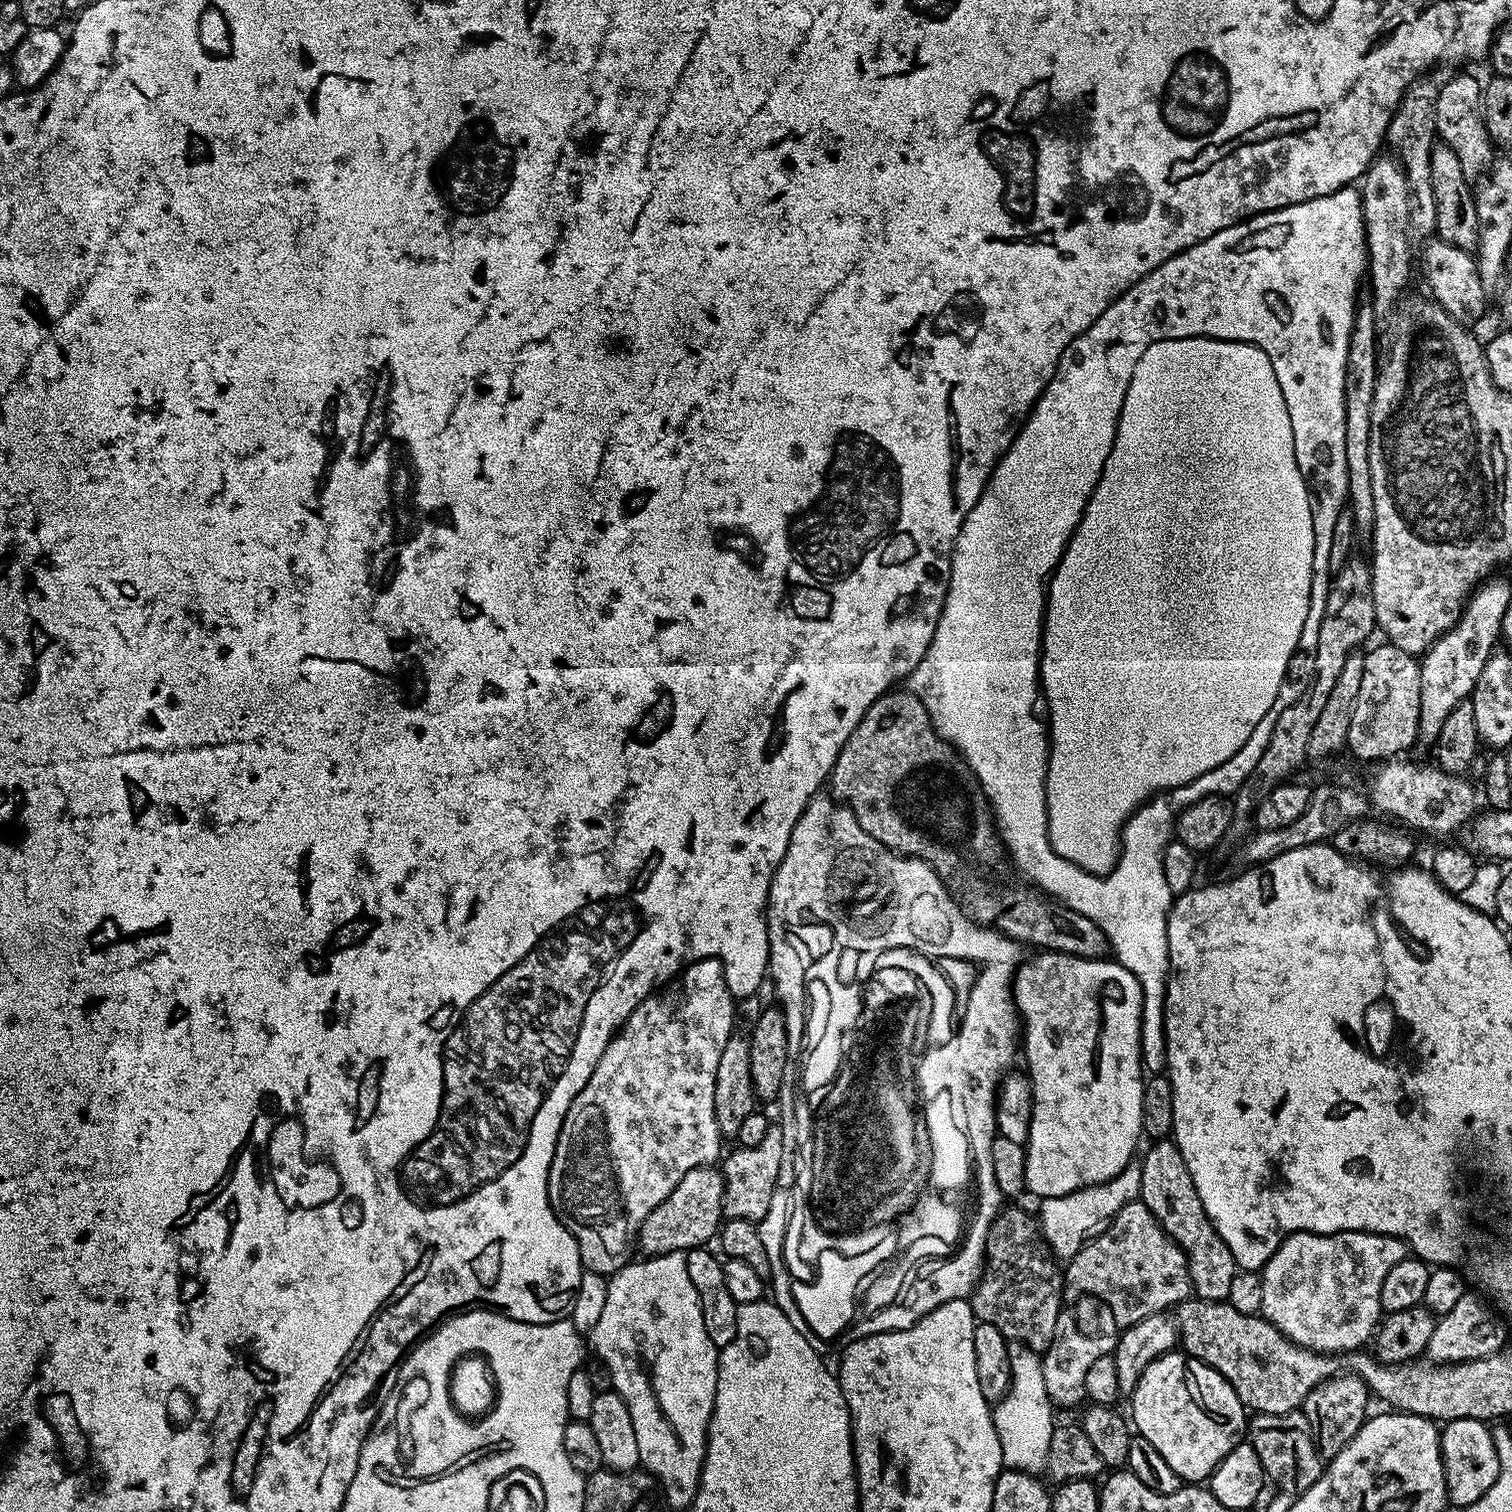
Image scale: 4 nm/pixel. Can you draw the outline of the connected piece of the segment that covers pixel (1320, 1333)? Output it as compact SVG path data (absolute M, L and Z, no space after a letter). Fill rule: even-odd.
M1294 1232L1285 1235L1275 1254L1267 1260L1260 1280L1260 1308L1264 1319L1269 1320L1283 1336L1299 1348L1325 1354L1355 1352L1373 1339L1382 1319L1380 1295L1382 1281L1398 1262L1409 1259L1410 1249L1397 1236L1383 1236L1377 1232L1335 1232L1314 1234Z

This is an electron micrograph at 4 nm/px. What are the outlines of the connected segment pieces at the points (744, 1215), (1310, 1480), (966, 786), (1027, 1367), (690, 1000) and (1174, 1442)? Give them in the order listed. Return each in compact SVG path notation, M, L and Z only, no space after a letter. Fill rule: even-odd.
M769 1123L766 1138L758 1146L733 1147L732 1153L722 1160L724 1173L724 1216L730 1220L751 1220L759 1222L770 1210L770 1198L776 1189L782 1166L782 1130L779 1123Z
M1300 1410L1286 1414L1253 1415L1250 1420L1250 1443L1262 1462L1265 1477L1271 1483L1273 1480L1288 1498L1308 1492L1310 1486L1318 1482L1326 1467L1325 1461L1316 1451L1316 1440L1312 1436L1310 1422Z
M889 690L869 706L834 762L830 788L831 784L832 799L843 802L852 811L854 818L858 818L858 826L862 826L870 838L878 838L882 846L902 856L925 860L941 878L948 878L963 864L992 864L1000 852L1002 856L992 807L988 805L976 775L968 768L964 757L936 733L930 714L926 714L926 706L922 706L913 692Z
M1013 1343L1008 1349L1010 1366L1012 1367L1012 1385L1008 1395L992 1408L992 1421L998 1434L998 1442L1002 1442L1002 1458L1004 1468L1014 1472L1034 1474L1034 1458L1028 1452L1028 1432L1032 1430L1034 1416L1034 1400L1044 1400L1046 1394L1046 1378L1041 1357L1022 1344Z
M714 959L695 960L693 964L690 964L687 968L683 969L679 975L669 980L667 984L653 992L652 995L647 996L644 1001L633 1010L630 1014L630 1018L624 1021L620 1031L617 1032L616 1035L612 1037L611 1042L608 1043L608 1048L602 1054L602 1058L598 1058L598 1066L594 1066L594 1074L590 1074L590 1078L586 1082L584 1089L574 1098L574 1102L570 1106L570 1110L566 1114L566 1118L560 1127L558 1142L556 1143L556 1149L554 1150L554 1158L552 1159L550 1170L548 1171L548 1201L553 1210L556 1211L556 1217L566 1226L566 1230L570 1230L570 1234L578 1242L580 1262L587 1271L597 1272L606 1278L610 1278L620 1268L625 1267L625 1265L629 1263L628 1247L630 1247L631 1244L633 1247L634 1244L634 1225L637 1221L644 1220L646 1214L650 1214L650 1210L654 1210L654 1206L658 1206L663 1200L670 1198L670 1190L674 1190L674 1186L678 1186L678 1182L682 1182L682 1178L686 1174L690 1174L690 1170L715 1165L717 1161L721 1159L722 1151L720 1152L720 1143L722 1143L722 1137L718 1130L718 1122L714 1118L714 1078L718 1074L718 1058L722 1058L722 1046L726 1046L726 1042L734 1034L734 1028L732 1028L732 1007L734 1007L734 1001L730 994L730 990L726 986L726 978L724 977L724 971L722 970L720 962Z
M1180 1350L1165 1352L1142 1370L1130 1400L1130 1420L1139 1439L1150 1442L1184 1482L1207 1481L1222 1458L1246 1436L1246 1409L1230 1382Z

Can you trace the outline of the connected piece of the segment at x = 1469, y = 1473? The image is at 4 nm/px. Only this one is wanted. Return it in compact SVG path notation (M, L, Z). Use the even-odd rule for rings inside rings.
M1474 1418L1447 1421L1440 1433L1438 1447L1442 1450L1448 1499L1453 1505L1457 1504L1460 1510L1466 1510L1478 1502L1478 1498L1482 1498L1490 1486L1494 1486L1494 1478L1498 1478L1500 1473L1492 1428L1485 1421Z

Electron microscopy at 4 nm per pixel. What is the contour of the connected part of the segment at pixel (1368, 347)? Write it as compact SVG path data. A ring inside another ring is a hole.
M1364 302L1357 307L1354 326L1350 334L1350 350L1346 354L1346 474L1348 475L1347 511L1352 513L1352 522L1360 534L1371 533L1376 525L1374 514L1374 482L1370 478L1370 410L1374 402L1374 386L1376 385L1376 369L1378 355L1376 356L1376 315L1371 303Z

